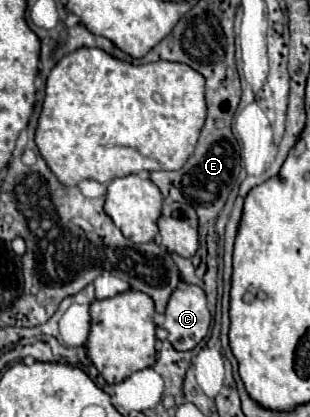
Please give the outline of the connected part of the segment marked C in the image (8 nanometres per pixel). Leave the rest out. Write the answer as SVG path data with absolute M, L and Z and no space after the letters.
M189 283L177 287L165 311L163 329L169 333L167 341L177 351L191 351L207 335L209 323L211 313L207 309L205 291Z

